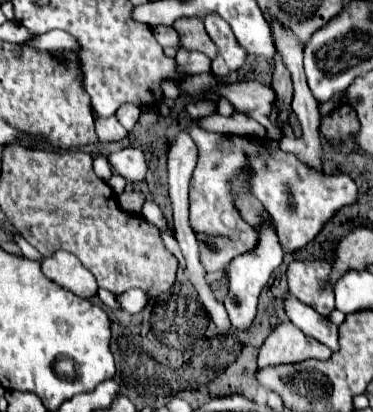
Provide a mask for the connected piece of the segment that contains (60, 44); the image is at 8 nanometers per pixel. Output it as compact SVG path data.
M48 31L48 33L42 33L42 35L38 35L38 39L32 39L30 45L38 47L38 49L64 49L64 47L66 49L74 49L74 51L80 49L78 39L74 39L66 31Z

